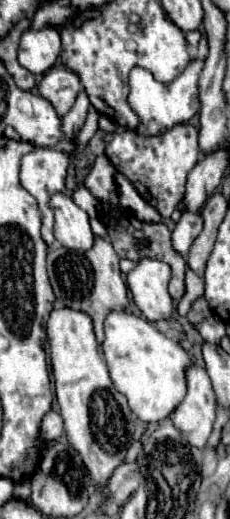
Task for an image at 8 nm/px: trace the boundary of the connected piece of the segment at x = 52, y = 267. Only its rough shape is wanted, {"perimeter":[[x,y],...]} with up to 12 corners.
{"perimeter":[[107,238],[47,254],[57,308],[87,312],[97,342],[127,286]]}

